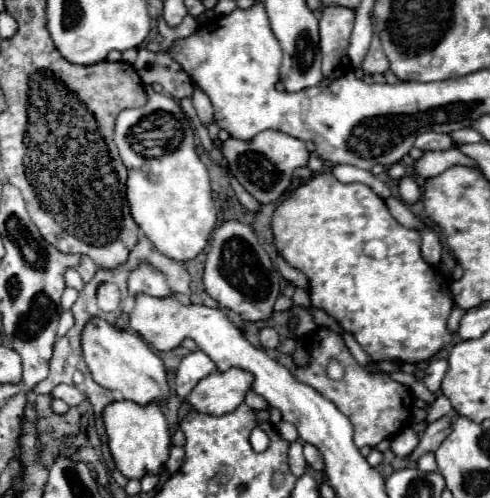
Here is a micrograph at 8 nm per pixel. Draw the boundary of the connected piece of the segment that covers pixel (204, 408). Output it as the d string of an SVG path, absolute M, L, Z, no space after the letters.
M239 368L213 372L193 388L193 392L187 396L187 402L199 414L225 416L243 402L243 396L249 390L251 382L251 374Z

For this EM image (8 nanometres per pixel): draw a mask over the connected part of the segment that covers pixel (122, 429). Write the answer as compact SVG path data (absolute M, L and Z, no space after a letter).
M129 400L109 402L103 410L103 422L105 422L105 432L107 432L109 452L113 456L115 466L123 472L125 478L139 480L141 476L149 472L157 474L161 470L169 454L171 436L169 436L167 420L157 402L149 402L145 406L139 406Z

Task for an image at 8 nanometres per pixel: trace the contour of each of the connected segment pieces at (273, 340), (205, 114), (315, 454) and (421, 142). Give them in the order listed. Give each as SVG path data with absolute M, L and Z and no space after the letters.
M263 328L259 332L259 340L261 340L261 346L265 350L275 350L279 346L279 336L277 336L277 332L273 328Z
M195 86L191 100L193 100L193 106L195 106L195 110L197 110L197 116L199 116L201 122L207 126L207 124L213 120L213 106L211 106L209 96L207 96L201 88Z
M305 444L303 446L303 456L307 460L307 466L311 466L313 470L323 470L323 458L321 458L319 450L315 450L315 446Z
M425 132L421 136L417 136L415 146L419 150L445 150L445 148L453 148L453 140L449 134L437 134L437 132Z

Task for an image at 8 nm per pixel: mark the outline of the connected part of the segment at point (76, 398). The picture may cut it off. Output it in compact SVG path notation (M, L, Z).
M59 384L59 386L55 386L53 392L51 392L51 396L65 400L69 406L77 406L77 404L81 404L81 402L85 400L85 394L79 392L75 386L69 386L69 384Z

